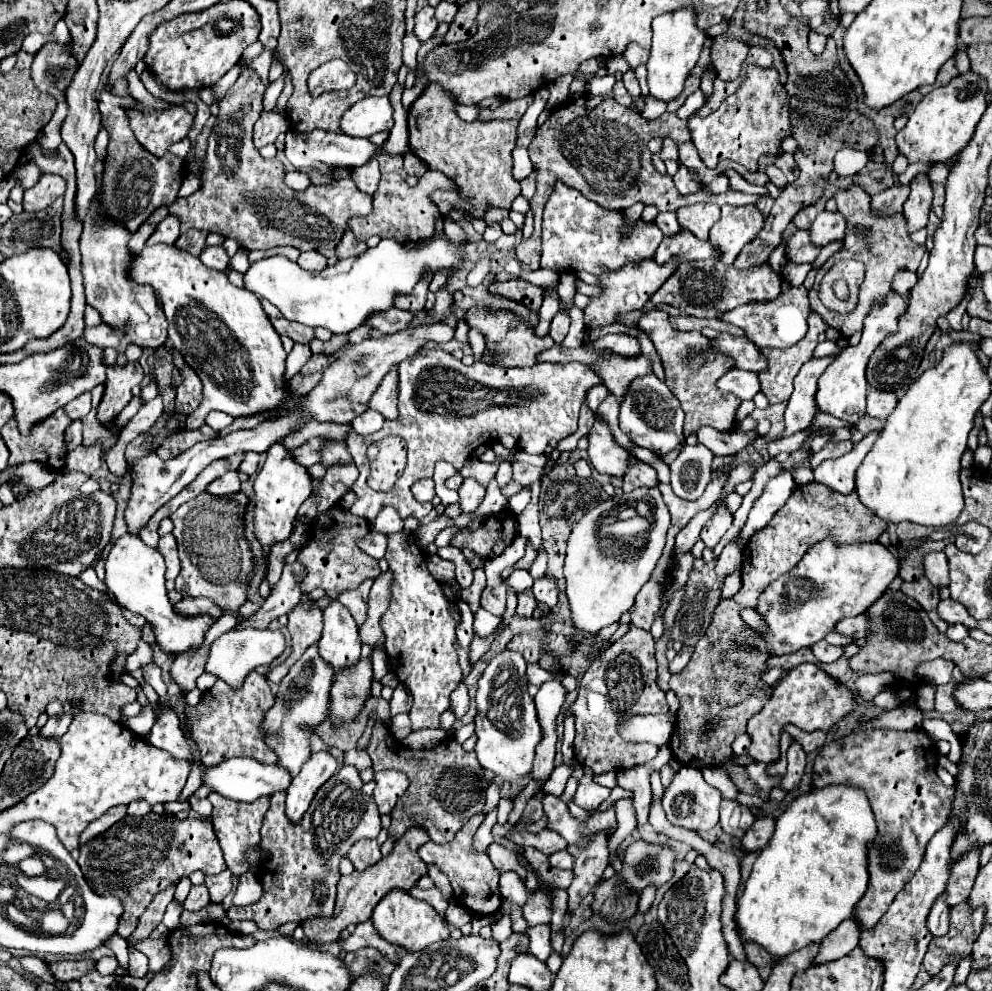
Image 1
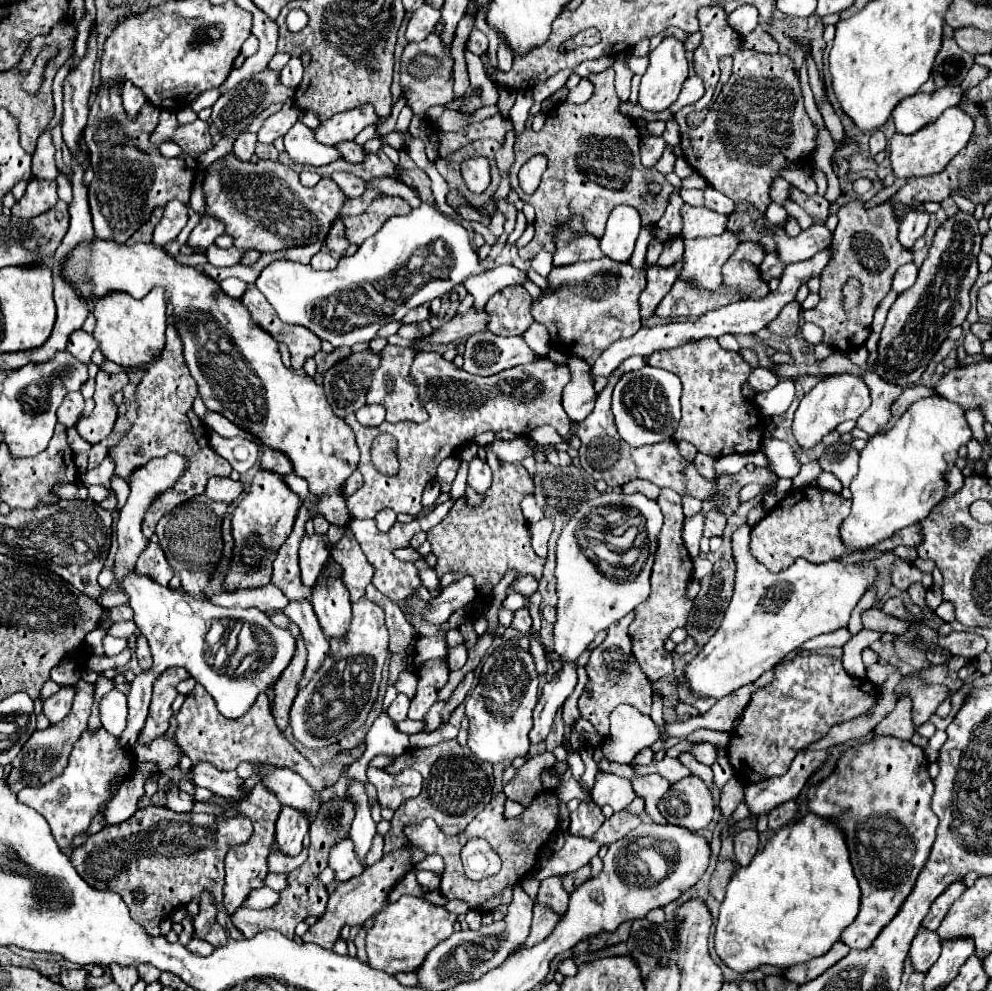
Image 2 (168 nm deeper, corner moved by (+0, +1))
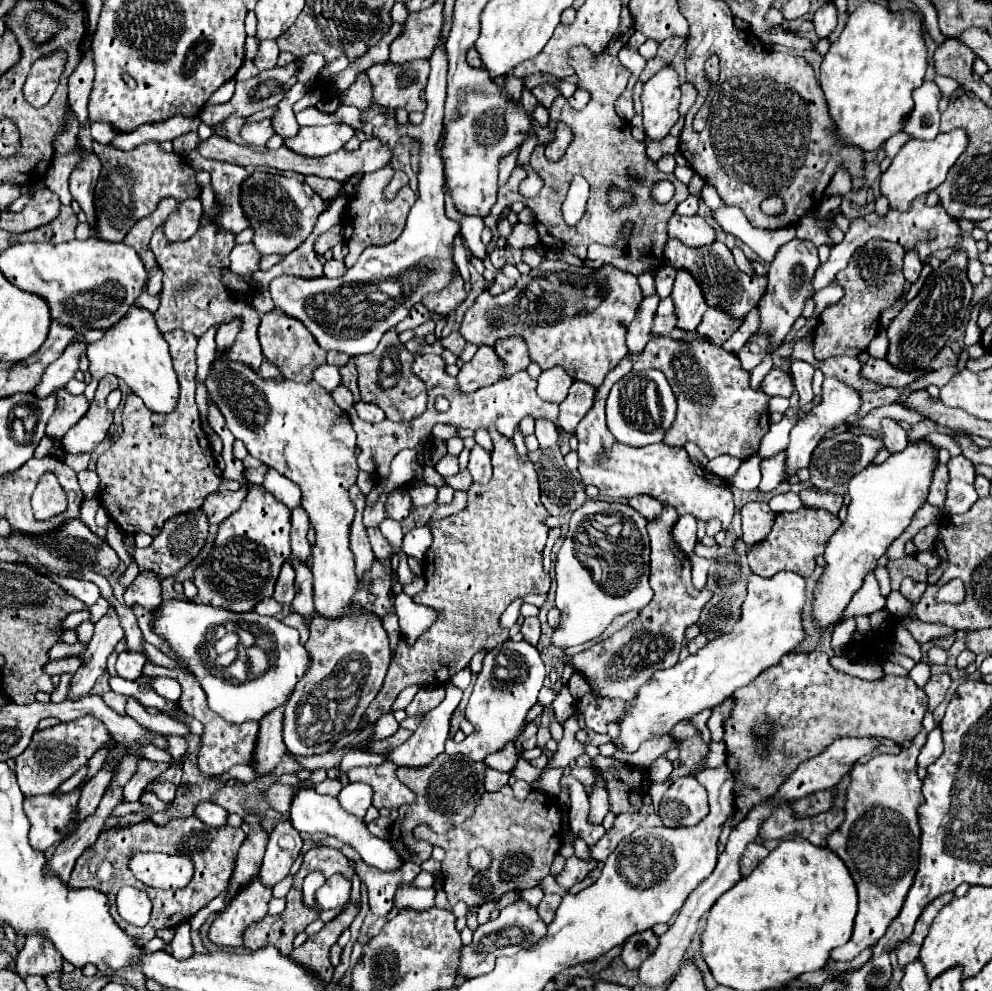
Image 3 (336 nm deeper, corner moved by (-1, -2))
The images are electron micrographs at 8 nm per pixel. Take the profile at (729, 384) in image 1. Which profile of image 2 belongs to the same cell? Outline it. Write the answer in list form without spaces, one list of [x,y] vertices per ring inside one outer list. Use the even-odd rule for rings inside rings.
[[[755,368],[749,376],[749,384],[755,392],[763,392],[763,390],[771,390],[773,386],[777,386],[779,378],[767,368]]]

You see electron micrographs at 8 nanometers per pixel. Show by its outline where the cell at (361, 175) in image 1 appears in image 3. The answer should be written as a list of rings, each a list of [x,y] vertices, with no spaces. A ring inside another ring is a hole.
[[[310,175],[310,177],[306,177],[304,181],[306,181],[318,195],[322,195],[326,201],[336,199],[336,197],[340,195],[340,191],[342,191],[342,183],[336,181],[336,179],[322,179],[322,177]]]

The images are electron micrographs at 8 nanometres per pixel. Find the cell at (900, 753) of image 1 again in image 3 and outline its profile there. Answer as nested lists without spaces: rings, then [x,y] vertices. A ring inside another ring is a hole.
[[[920,731],[912,747],[902,749],[898,755],[876,755],[868,763],[856,763],[850,771],[850,783],[846,791],[846,801],[844,801],[844,811],[846,819],[844,823],[828,835],[828,847],[846,863],[856,887],[858,887],[858,915],[854,921],[854,933],[850,941],[842,947],[836,947],[830,953],[830,959],[834,961],[852,961],[856,959],[864,949],[874,947],[886,933],[888,925],[892,919],[900,913],[906,893],[912,887],[916,867],[918,867],[918,857],[920,857],[920,825],[918,825],[918,807],[922,805],[922,779],[918,779],[916,769],[918,769],[918,753],[920,747],[926,741],[926,731]]]

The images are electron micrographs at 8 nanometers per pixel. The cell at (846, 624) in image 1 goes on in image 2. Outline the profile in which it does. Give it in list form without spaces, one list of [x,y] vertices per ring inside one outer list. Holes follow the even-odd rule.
[[[867,610],[863,612],[863,626],[869,630],[879,630],[879,632],[895,632],[895,634],[905,634],[911,626],[911,620],[901,620],[895,616],[885,614],[883,610]]]

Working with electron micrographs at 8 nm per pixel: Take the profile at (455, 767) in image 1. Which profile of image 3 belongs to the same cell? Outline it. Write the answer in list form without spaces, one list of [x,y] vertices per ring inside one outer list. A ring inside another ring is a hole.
[[[440,753],[430,765],[424,767],[398,767],[396,775],[402,783],[406,783],[414,793],[418,793],[418,803],[410,807],[398,809],[398,819],[392,823],[388,841],[394,845],[394,851],[406,861],[406,851],[414,847],[412,829],[420,823],[430,823],[432,831],[446,833],[452,827],[458,827],[468,817],[474,815],[484,789],[484,773],[488,771],[488,765],[476,763],[466,755],[446,755]]]

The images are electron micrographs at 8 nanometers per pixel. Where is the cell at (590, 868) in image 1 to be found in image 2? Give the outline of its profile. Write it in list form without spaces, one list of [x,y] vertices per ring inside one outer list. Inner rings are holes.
[[[581,802],[579,808],[571,814],[569,830],[577,836],[591,838],[601,828],[603,822],[605,822],[605,816],[599,806],[595,806],[593,802]]]

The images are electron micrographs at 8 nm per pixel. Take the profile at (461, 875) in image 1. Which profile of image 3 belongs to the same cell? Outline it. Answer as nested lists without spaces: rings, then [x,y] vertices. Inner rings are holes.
[[[506,785],[500,791],[484,793],[476,813],[452,831],[440,835],[422,823],[414,829],[414,837],[446,851],[446,859],[442,861],[442,877],[448,903],[454,905],[456,901],[464,901],[466,905],[482,905],[486,901],[498,899],[506,891],[536,887],[538,881],[550,873],[550,866],[562,841],[560,813],[552,795],[532,791],[528,799],[518,801],[512,793],[512,787]],[[476,847],[486,847],[494,855],[492,865],[484,873],[474,873],[466,865],[468,853]]]

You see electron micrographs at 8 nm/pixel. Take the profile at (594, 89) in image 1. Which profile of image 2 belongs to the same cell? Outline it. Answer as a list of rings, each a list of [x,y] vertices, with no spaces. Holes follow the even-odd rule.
[[[581,78],[581,82],[573,90],[569,90],[567,102],[571,102],[571,104],[585,104],[591,98],[591,94],[593,94],[593,84],[589,80]]]

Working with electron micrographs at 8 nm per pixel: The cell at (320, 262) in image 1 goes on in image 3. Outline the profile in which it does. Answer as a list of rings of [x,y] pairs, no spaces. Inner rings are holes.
[[[330,259],[330,261],[326,261],[326,263],[324,263],[324,275],[326,275],[326,277],[338,277],[338,275],[342,275],[344,271],[346,271],[344,261]]]

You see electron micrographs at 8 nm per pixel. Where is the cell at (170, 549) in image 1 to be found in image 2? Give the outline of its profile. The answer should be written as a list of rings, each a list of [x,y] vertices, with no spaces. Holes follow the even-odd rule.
[[[153,542],[139,556],[137,566],[135,566],[135,572],[137,574],[143,574],[143,576],[149,576],[151,580],[157,580],[161,586],[167,586],[169,580],[173,578],[173,570],[169,568],[161,546],[159,544],[153,544]]]

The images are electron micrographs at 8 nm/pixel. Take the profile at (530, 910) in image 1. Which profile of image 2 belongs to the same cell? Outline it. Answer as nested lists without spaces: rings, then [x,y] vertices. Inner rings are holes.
[[[551,876],[551,878],[545,878],[541,882],[539,894],[537,894],[537,902],[547,904],[549,908],[553,908],[559,914],[559,912],[565,912],[567,900],[569,900],[569,894],[563,890],[561,876]]]

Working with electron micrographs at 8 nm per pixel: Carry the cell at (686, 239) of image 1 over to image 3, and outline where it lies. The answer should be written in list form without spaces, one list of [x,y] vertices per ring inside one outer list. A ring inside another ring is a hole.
[[[654,293],[650,297],[644,297],[634,321],[628,327],[628,337],[626,337],[626,345],[630,349],[628,355],[640,355],[646,347],[646,343],[652,339],[652,323],[654,323],[654,315],[656,315],[656,307],[660,303],[660,297]]]

